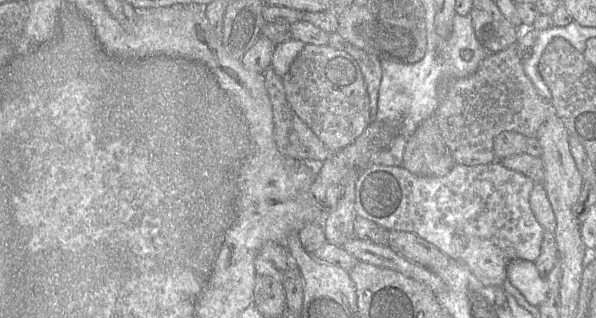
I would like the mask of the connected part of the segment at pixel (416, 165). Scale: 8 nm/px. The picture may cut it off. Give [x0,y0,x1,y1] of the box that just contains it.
[403,114,456,177]

